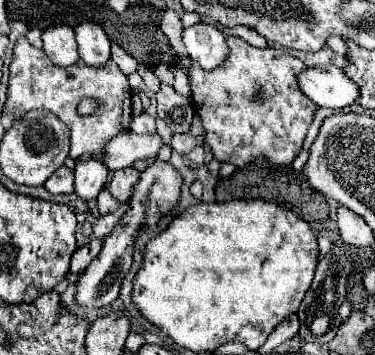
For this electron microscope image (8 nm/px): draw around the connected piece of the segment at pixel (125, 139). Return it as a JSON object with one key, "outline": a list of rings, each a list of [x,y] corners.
{"outline":[[[127,131],[125,135],[117,135],[113,137],[103,151],[103,163],[111,169],[125,169],[131,167],[135,161],[139,159],[149,159],[149,157],[157,157],[159,149],[163,147],[163,139],[159,133],[151,133],[151,135],[135,135],[131,131]]]}

